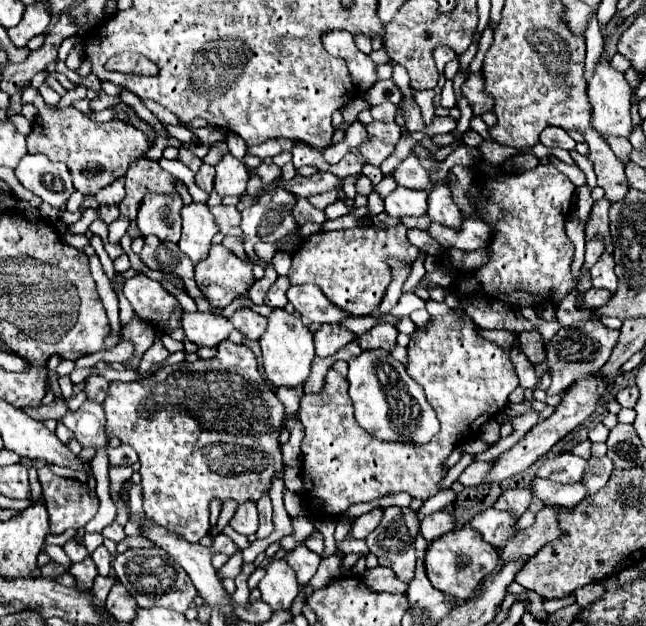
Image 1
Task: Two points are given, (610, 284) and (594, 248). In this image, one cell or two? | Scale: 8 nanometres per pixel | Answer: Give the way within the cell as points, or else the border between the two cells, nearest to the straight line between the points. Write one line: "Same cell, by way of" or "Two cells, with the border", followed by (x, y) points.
Two cells, with the border (590, 271), (592, 269), (592, 266), (596, 264), (596, 262), (600, 259), (600, 256), (602, 256), (604, 252)

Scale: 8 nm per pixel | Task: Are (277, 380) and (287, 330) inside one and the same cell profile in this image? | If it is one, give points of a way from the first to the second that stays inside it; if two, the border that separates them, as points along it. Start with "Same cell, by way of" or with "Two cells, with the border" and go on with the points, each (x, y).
Same cell, by way of (277, 354)

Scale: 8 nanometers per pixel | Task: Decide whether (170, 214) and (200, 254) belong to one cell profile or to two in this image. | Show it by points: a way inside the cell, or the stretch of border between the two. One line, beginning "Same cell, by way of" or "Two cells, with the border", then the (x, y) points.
Two cells, with the border (178, 243), (179, 237), (181, 237), (181, 211), (182, 208), (185, 206)

